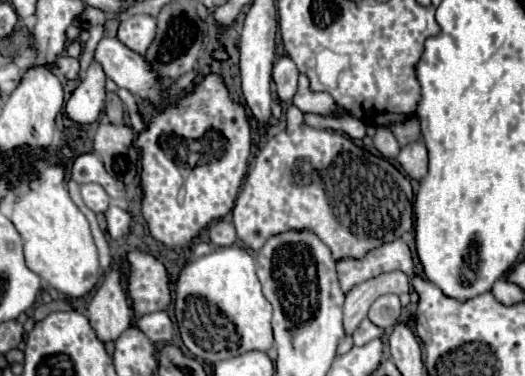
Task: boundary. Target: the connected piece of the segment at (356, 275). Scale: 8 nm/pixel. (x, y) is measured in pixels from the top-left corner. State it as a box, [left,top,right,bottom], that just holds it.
[336,239,412,283]

